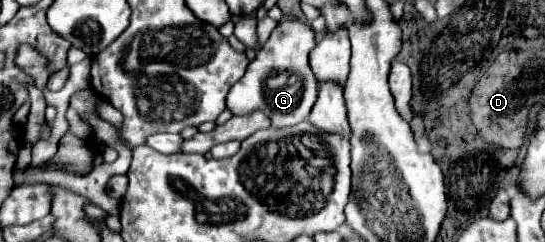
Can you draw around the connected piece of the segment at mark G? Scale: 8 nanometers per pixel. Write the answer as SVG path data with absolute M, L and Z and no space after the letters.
M299 18L279 22L277 28L271 32L269 40L257 52L255 60L249 62L245 76L239 82L235 82L233 88L229 90L227 108L235 116L261 110L271 118L275 128L295 126L297 122L301 122L309 114L317 98L317 78L309 66L309 50L313 46L315 32L309 24L301 22Z

